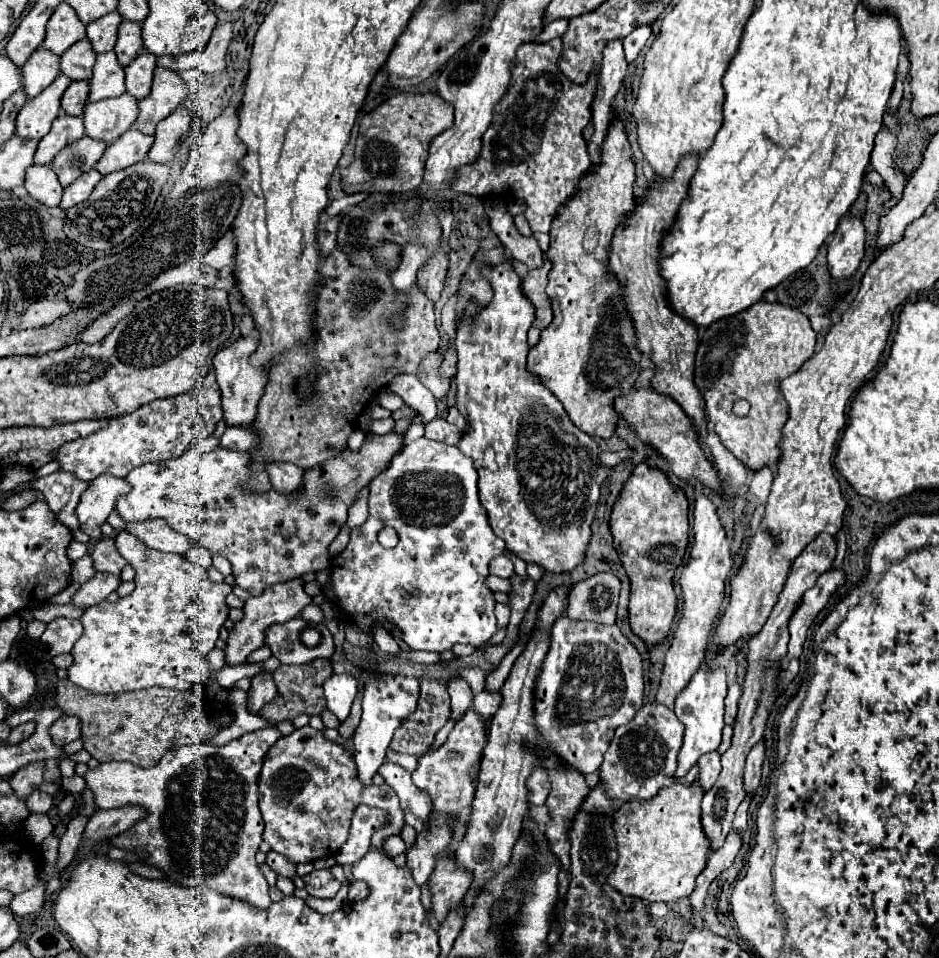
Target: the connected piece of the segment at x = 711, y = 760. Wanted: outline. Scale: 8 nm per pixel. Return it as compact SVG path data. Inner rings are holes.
M706 753L706 757L698 759L698 783L702 791L710 791L720 775L720 753Z

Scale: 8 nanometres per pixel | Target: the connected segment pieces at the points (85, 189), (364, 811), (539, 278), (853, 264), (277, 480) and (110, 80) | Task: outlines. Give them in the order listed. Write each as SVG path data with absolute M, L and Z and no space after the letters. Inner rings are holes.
M92 169L92 171L88 171L88 173L84 173L82 177L78 177L70 187L64 189L60 207L62 207L62 209L70 209L70 207L74 207L74 205L86 201L100 179L102 179L102 175L100 175L96 169Z
M359 805L352 817L350 837L348 837L346 845L336 853L336 861L340 865L348 865L348 863L358 861L362 855L366 855L370 849L372 833L386 827L388 821L390 821L390 817L382 809Z
M546 259L542 267L528 271L528 275L522 279L522 293L534 305L534 309L536 309L534 325L540 327L540 329L546 329L546 325L552 321L550 301L548 301L546 291L544 291L546 283L548 283L550 267L552 267L552 263L550 263L550 259Z
M844 215L828 245L828 269L836 279L852 277L864 255L864 223L860 217Z
M270 461L266 463L266 471L270 475L270 483L276 491L298 491L298 485L302 487L302 469L294 467L290 463L278 463Z
M114 51L100 53L96 57L94 75L90 79L90 101L100 101L108 97L118 97L126 93L124 69L116 59Z

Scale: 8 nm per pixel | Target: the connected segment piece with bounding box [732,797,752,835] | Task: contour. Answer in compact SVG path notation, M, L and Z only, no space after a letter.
M746 797L746 799L740 803L740 807L738 807L736 815L734 815L734 821L732 821L732 831L738 831L740 835L746 831L746 811L748 811L750 799L752 799L752 797Z

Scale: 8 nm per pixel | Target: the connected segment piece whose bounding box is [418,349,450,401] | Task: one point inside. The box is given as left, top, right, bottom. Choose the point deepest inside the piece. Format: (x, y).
(429, 374)

